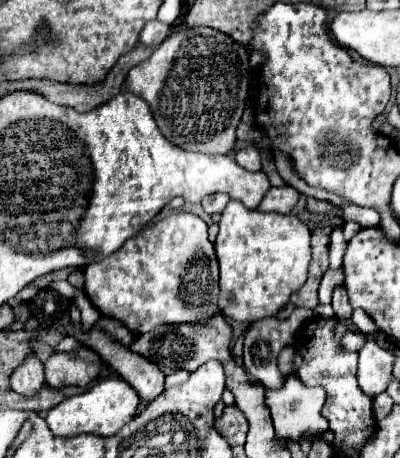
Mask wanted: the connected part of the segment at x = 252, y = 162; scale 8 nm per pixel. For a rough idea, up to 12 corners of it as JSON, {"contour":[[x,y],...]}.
{"contour":[[248,146],[236,152],[236,162],[248,170],[260,170],[260,154]]}

